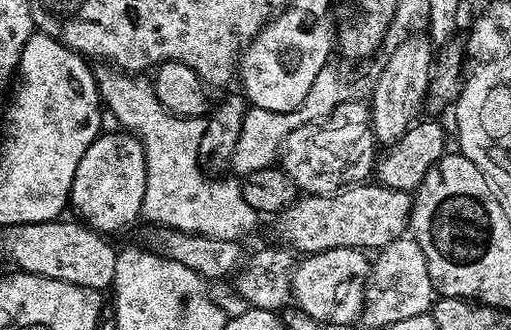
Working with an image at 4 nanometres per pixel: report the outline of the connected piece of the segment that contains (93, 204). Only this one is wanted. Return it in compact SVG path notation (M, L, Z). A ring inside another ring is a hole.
M105 132L92 141L79 160L69 193L69 206L89 228L112 235L141 216L146 191L143 142L133 134Z

